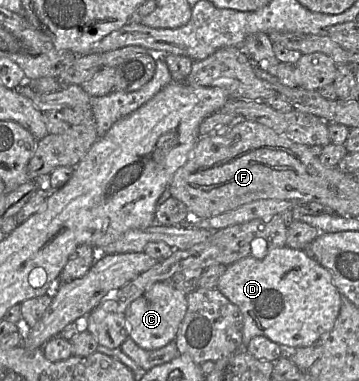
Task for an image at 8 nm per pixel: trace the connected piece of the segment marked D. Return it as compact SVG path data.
M286 245L268 250L263 258L256 258L251 254L229 265L220 278L217 289L235 304L243 315L243 337L238 351L247 350L250 340L258 335L264 335L279 345L291 348L311 346L332 330L341 308L342 294L328 269L306 251Z

